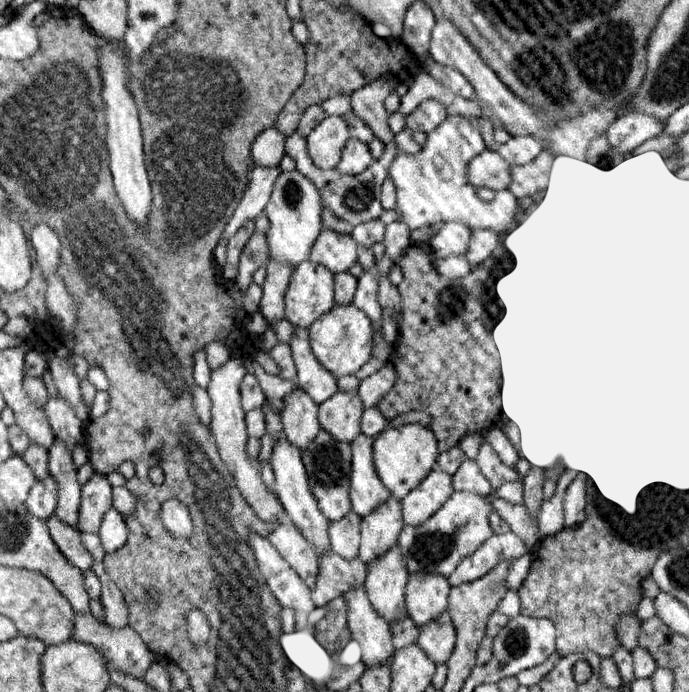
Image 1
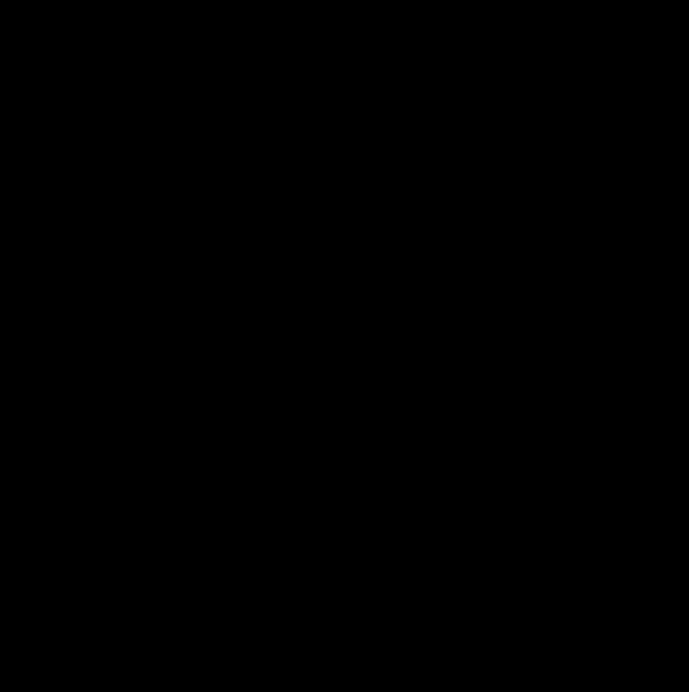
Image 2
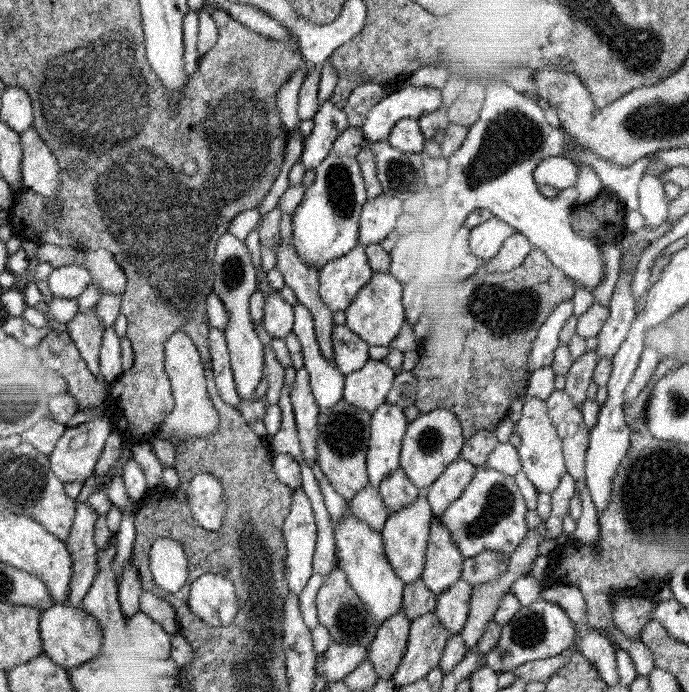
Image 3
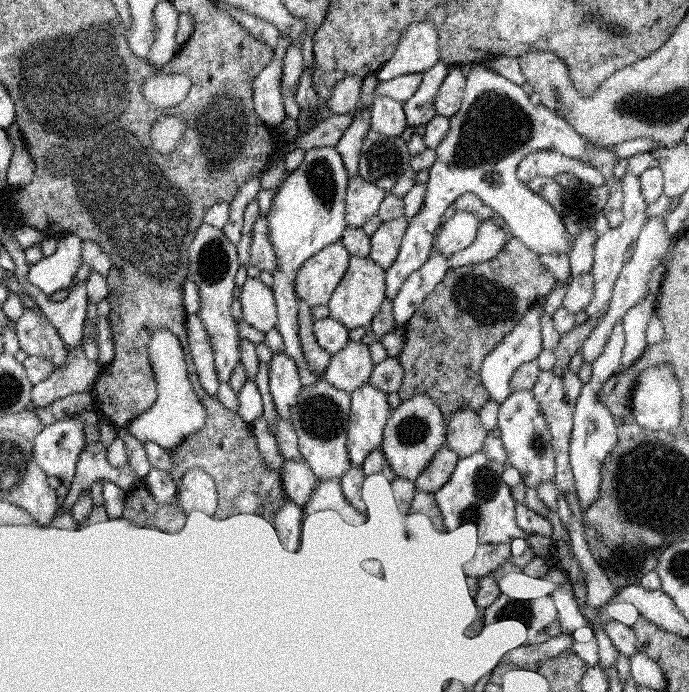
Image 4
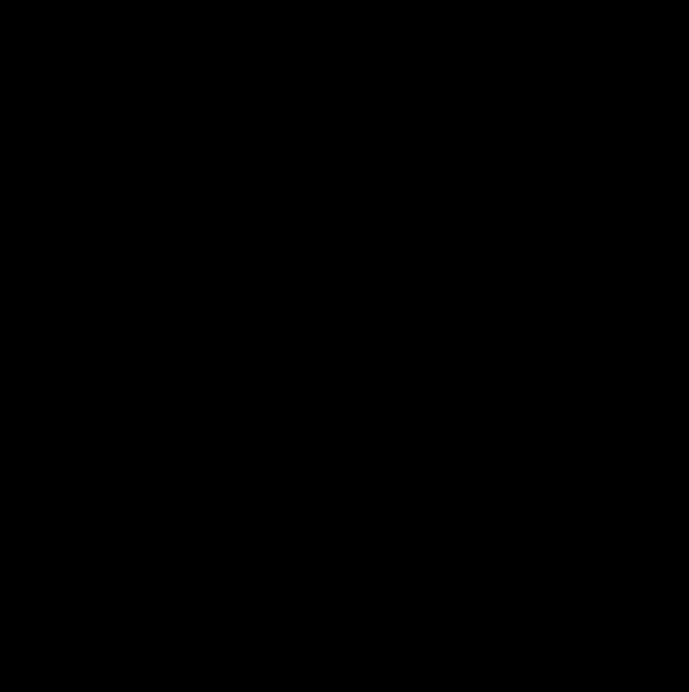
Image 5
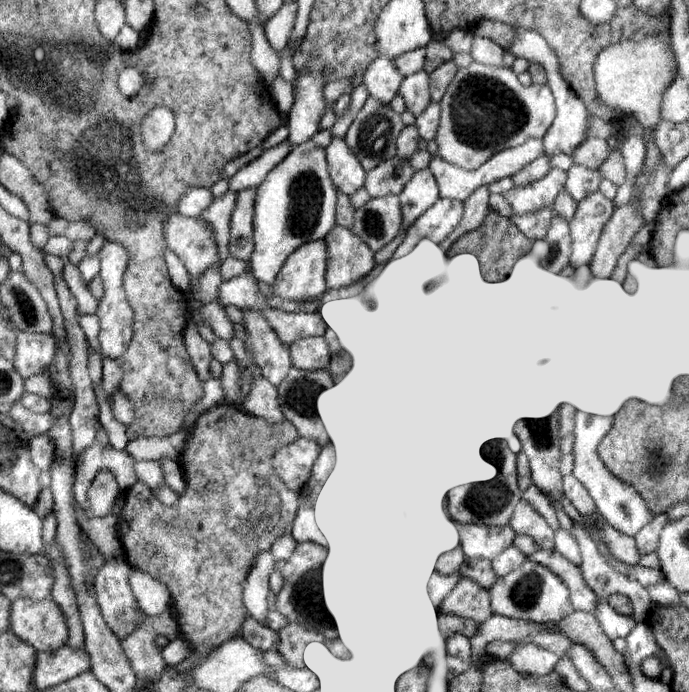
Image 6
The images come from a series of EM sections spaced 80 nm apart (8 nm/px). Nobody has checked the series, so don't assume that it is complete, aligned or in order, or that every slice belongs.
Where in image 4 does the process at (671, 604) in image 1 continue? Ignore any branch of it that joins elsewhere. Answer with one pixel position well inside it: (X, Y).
(657, 607)

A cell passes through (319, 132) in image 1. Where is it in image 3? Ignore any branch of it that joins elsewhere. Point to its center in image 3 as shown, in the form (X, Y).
(413, 103)

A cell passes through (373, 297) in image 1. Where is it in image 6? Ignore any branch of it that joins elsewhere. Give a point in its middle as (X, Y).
(377, 222)

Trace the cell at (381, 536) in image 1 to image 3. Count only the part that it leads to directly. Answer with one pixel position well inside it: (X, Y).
(398, 492)

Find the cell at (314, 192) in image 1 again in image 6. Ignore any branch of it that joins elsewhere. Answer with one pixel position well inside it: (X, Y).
(296, 205)

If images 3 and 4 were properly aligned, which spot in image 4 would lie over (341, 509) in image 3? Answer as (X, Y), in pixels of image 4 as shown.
(326, 497)

